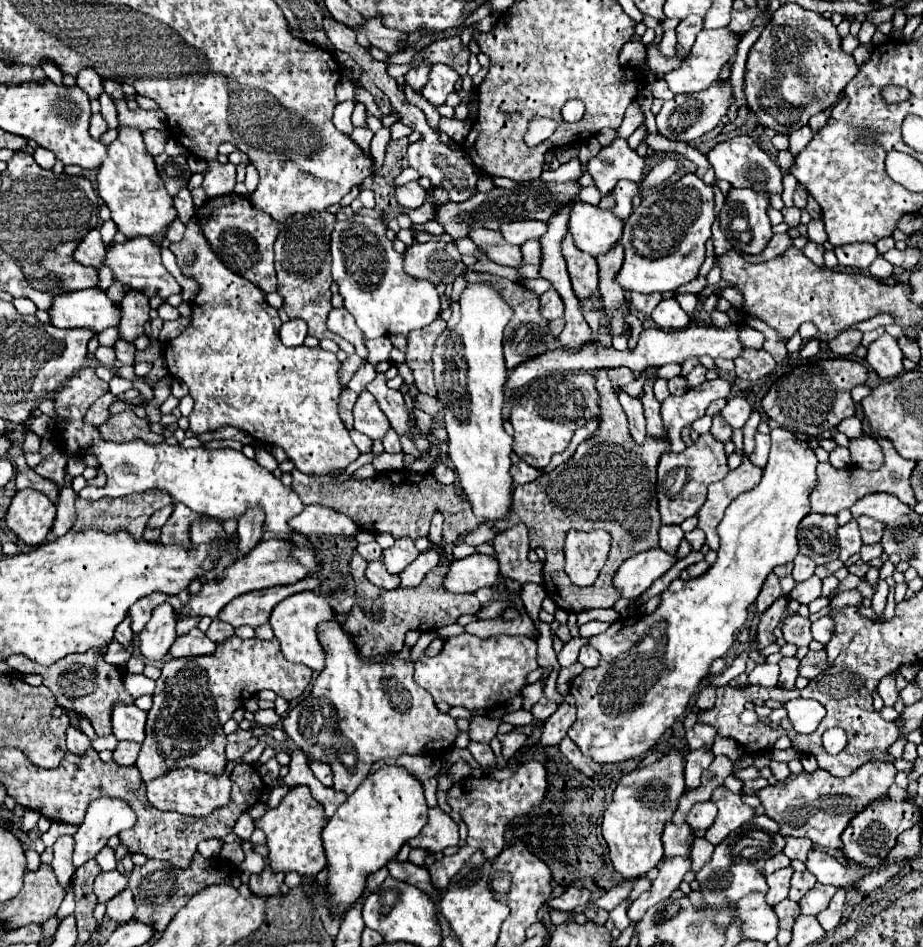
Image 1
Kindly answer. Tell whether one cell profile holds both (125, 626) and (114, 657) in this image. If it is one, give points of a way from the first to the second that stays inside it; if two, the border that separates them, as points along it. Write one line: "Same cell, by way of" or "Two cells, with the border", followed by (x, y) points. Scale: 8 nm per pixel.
Two cells, with the border (114, 639), (117, 640), (117, 642), (123, 644), (123, 646), (129, 645), (133, 640), (135, 640)

